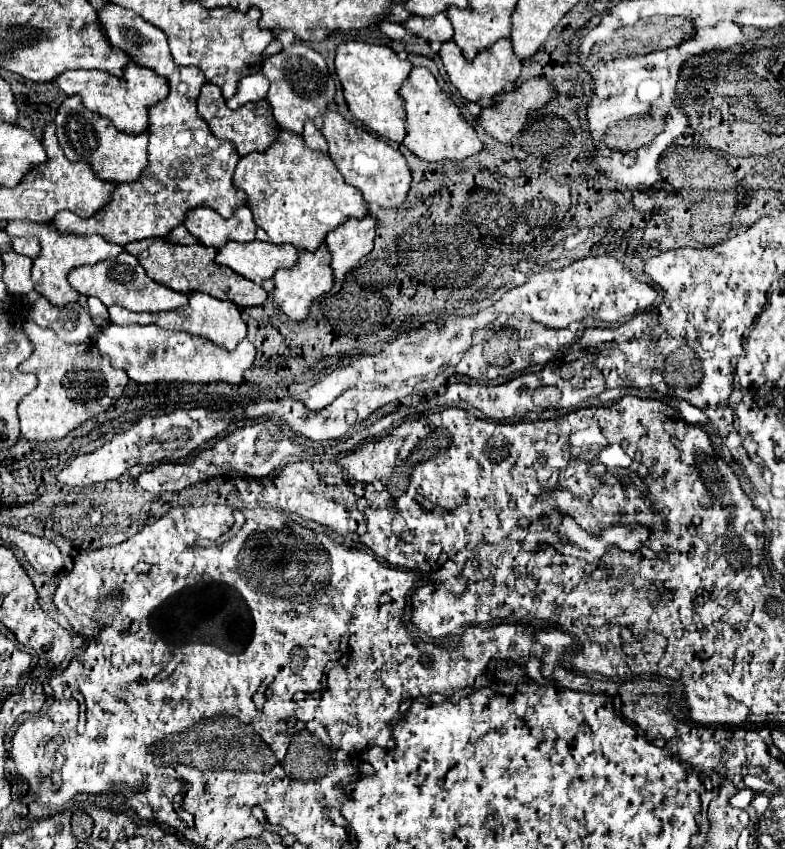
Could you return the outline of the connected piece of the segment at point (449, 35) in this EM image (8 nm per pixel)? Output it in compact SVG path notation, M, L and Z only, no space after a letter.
M439 13L439 17L429 19L429 37L425 37L425 39L429 43L433 43L433 41L445 43L445 41L453 39L453 25L445 13Z

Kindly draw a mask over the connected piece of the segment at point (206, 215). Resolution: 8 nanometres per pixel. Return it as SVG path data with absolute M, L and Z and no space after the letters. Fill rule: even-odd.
M249 207L237 209L235 217L223 219L213 209L193 209L187 213L187 221L183 223L187 231L199 239L201 245L223 247L227 241L251 243L255 241L257 225L253 221L253 213Z

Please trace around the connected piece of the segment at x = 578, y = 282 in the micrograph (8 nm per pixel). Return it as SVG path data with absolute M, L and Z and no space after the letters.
M609 255L585 257L557 271L535 273L527 283L507 291L501 299L505 313L513 315L515 309L529 315L533 321L551 329L569 327L573 321L595 317L605 323L617 323L623 317L637 315L650 309L657 299L657 291L635 279L627 265Z

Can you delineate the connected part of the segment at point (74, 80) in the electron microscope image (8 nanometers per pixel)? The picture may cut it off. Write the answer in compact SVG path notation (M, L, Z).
M131 65L131 69L127 69L127 73L119 79L119 77L111 77L105 71L69 71L63 73L63 77L57 77L55 83L67 93L67 95L79 95L83 97L83 105L95 113L99 113L101 117L107 117L119 131L129 133L129 135L139 135L145 133L149 129L149 107L153 107L155 103L163 101L169 95L169 81L161 75L157 75L155 71L143 67L139 69L139 65Z

